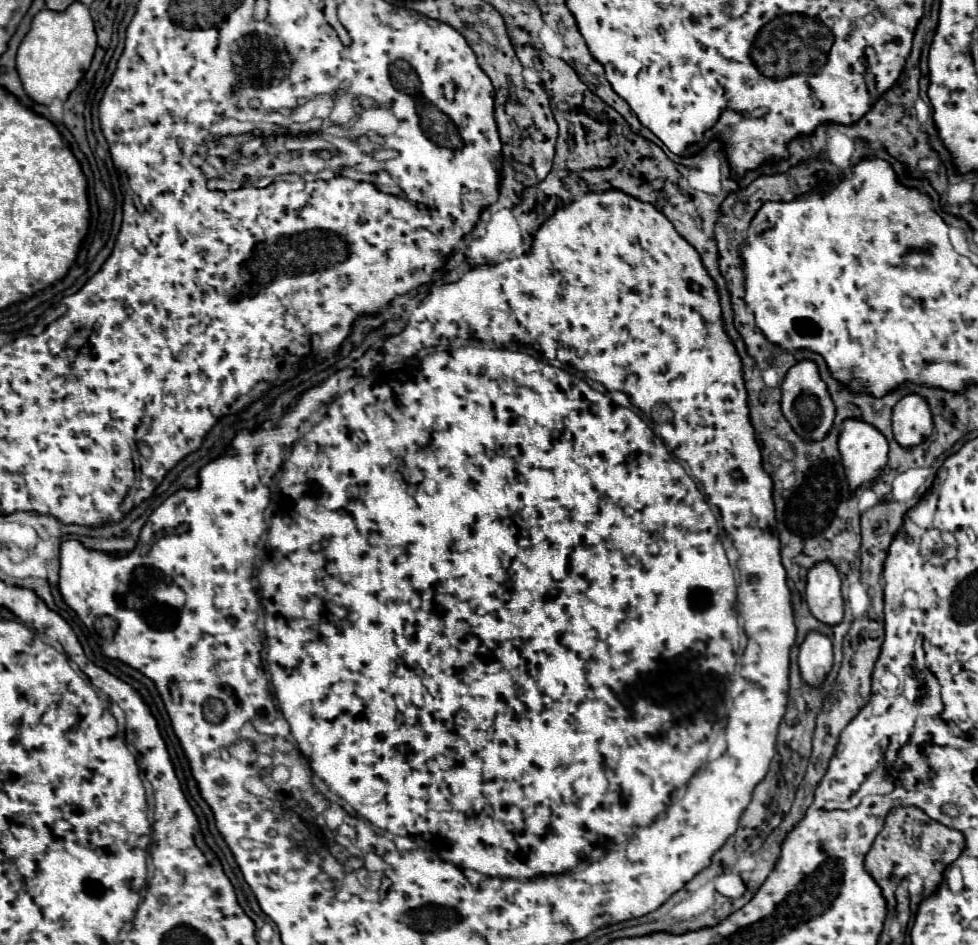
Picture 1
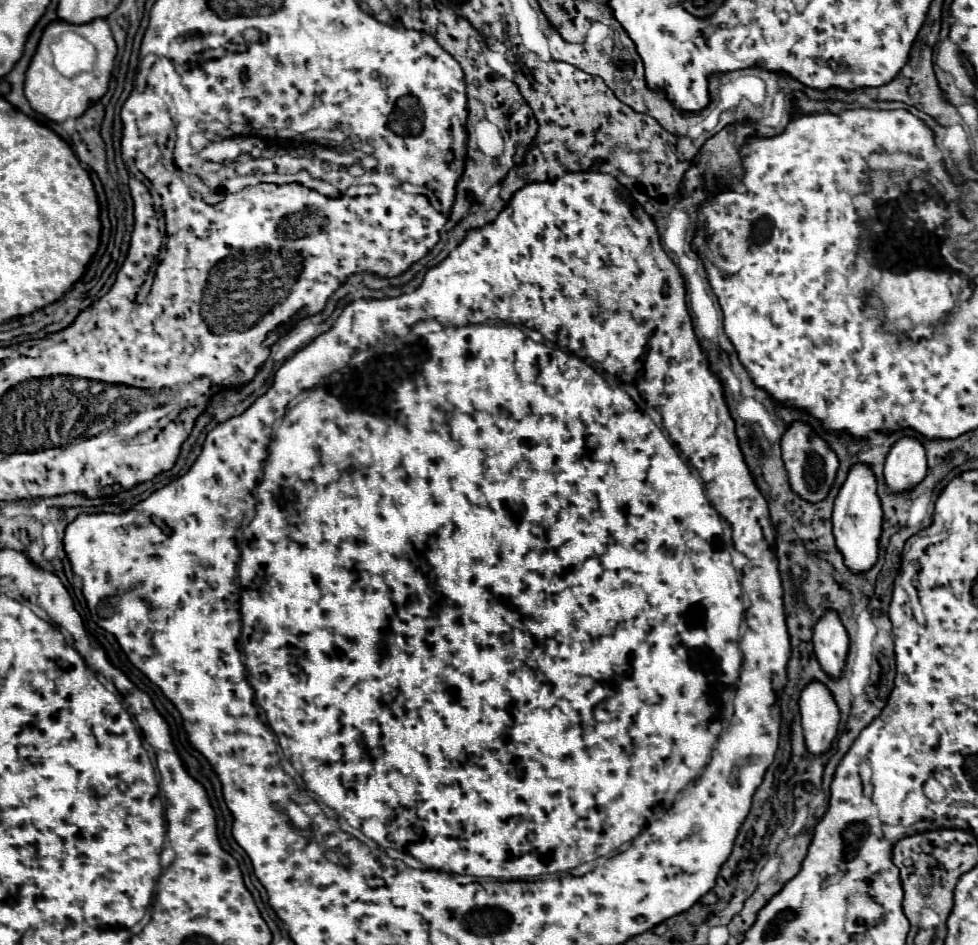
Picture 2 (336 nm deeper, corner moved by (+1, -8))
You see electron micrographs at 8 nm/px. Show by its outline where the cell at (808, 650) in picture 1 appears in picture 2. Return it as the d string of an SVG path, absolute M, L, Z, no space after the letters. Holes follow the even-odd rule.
M812 680L802 690L798 704L808 750L812 754L826 752L836 738L840 722L840 712L834 704L834 696L830 696L830 690L822 682Z

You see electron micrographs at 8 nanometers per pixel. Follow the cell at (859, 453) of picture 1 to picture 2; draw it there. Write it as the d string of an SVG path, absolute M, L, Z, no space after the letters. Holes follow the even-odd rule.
M854 464L854 468L850 468L836 496L832 522L834 522L836 546L844 556L844 564L852 572L870 570L878 558L878 538L882 532L882 508L880 508L880 498L876 494L876 476L870 464Z

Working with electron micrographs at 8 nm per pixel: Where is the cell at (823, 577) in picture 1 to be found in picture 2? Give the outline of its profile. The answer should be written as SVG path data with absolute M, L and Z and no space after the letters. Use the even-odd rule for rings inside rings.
M826 610L822 614L822 618L814 626L812 642L814 654L824 672L832 678L838 678L848 654L848 632L836 612Z

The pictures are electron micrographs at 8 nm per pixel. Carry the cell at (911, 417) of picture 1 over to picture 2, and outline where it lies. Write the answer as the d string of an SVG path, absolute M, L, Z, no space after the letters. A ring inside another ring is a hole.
M900 438L886 456L884 478L890 492L912 490L926 476L926 450L918 438Z

